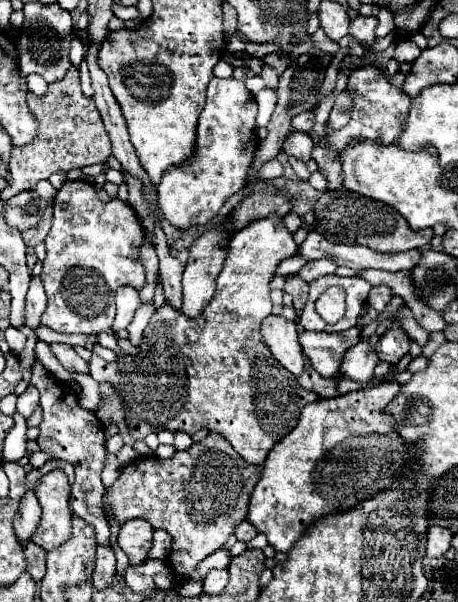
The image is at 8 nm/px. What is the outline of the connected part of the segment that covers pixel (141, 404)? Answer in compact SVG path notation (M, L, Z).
M269 215L247 225L245 229L237 231L229 243L229 255L217 277L215 295L203 309L203 315L191 319L183 315L183 311L175 311L163 303L145 327L143 339L137 345L137 355L117 355L117 359L111 363L97 361L97 355L91 357L91 377L97 383L109 383L119 391L127 429L133 439L139 441L145 439L147 433L159 433L163 429L173 433L185 431L189 435L197 433L199 429L209 429L221 433L247 463L261 465L271 447L289 435L289 431L297 425L301 409L317 401L319 395L303 389L297 377L275 361L259 335L259 327L273 309L269 299L269 281L279 261L295 253L297 243L293 241L293 235L289 235L279 215Z

